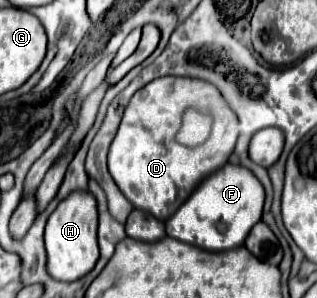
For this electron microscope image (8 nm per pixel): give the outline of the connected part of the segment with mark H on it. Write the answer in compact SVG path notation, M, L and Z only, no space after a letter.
M72 192L58 208L50 214L46 222L44 242L46 242L46 264L48 274L60 282L74 282L86 276L98 260L98 242L96 242L98 212L96 200L90 192Z

